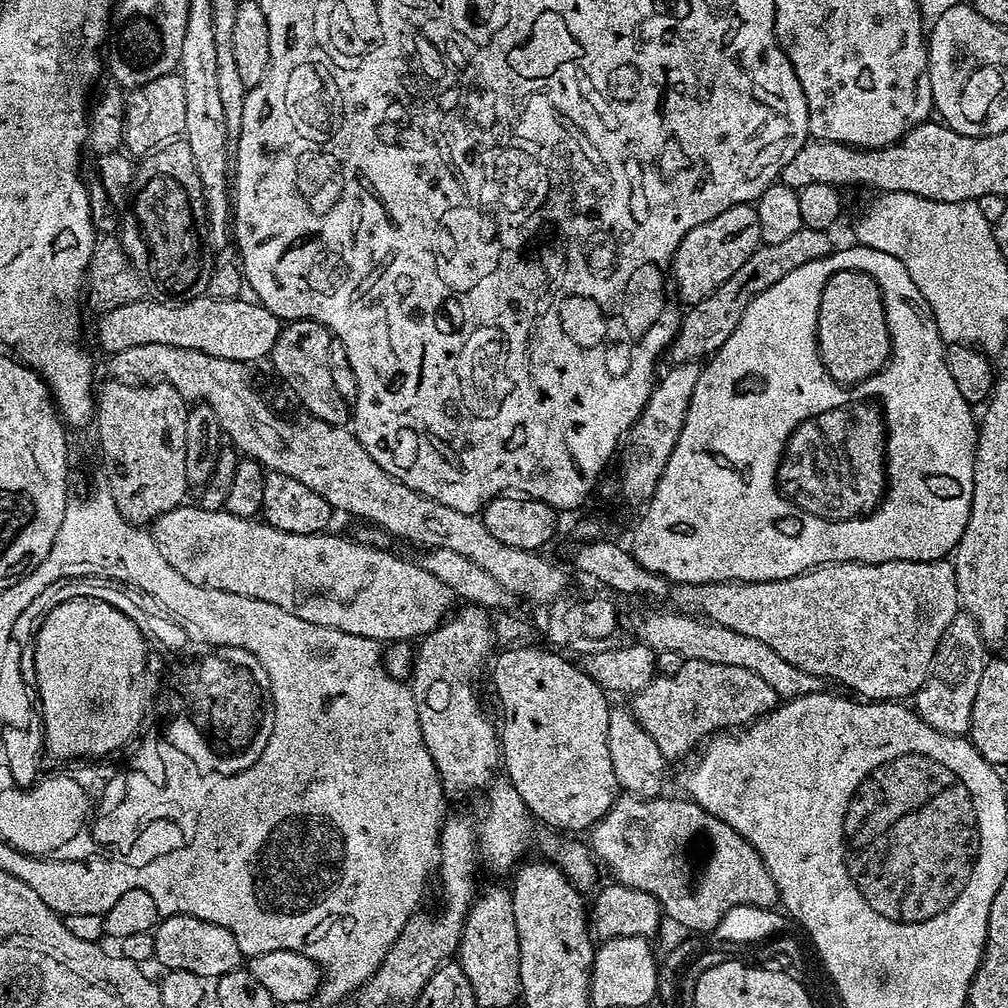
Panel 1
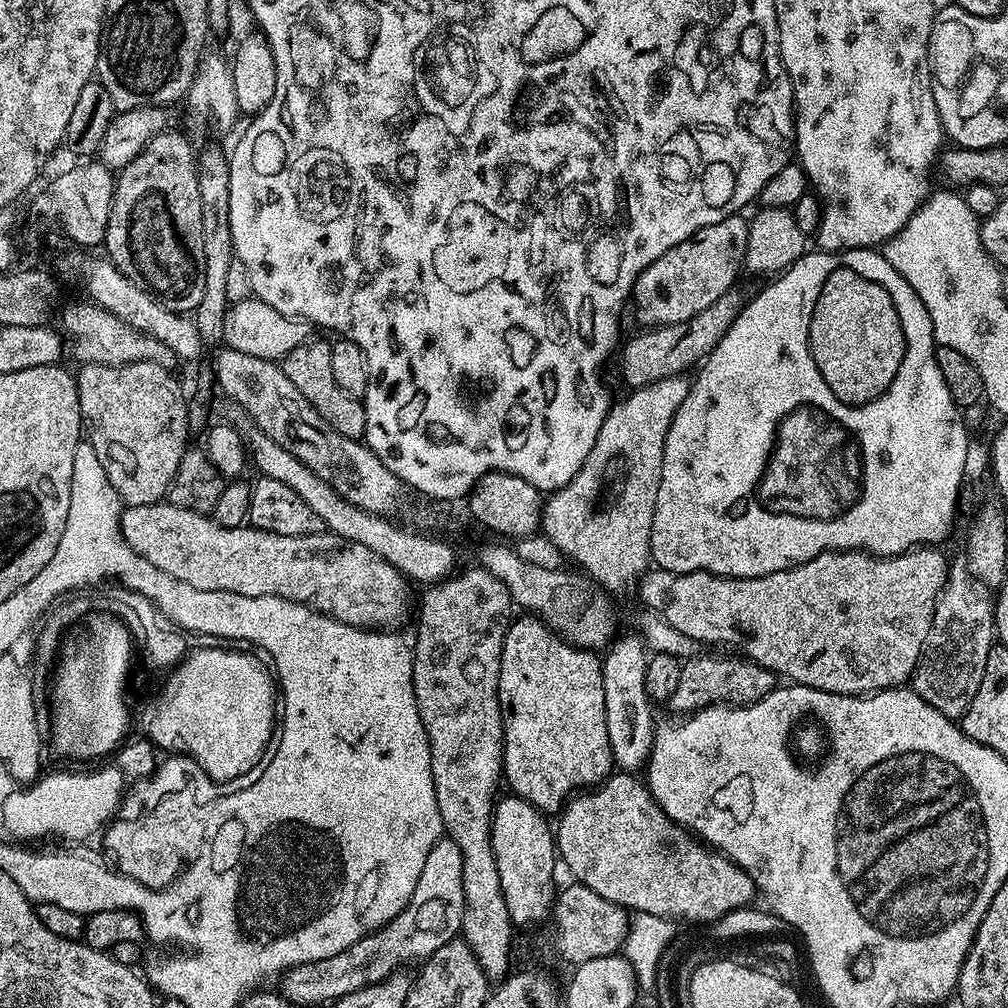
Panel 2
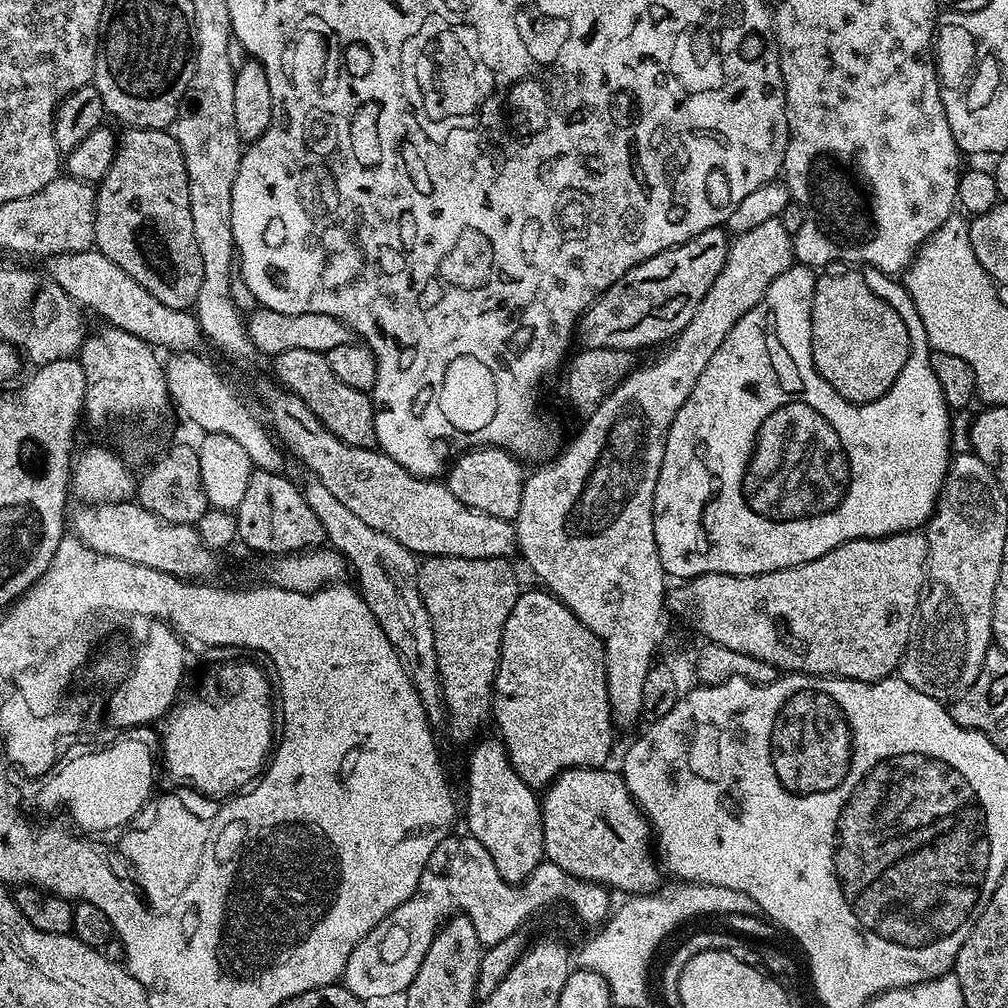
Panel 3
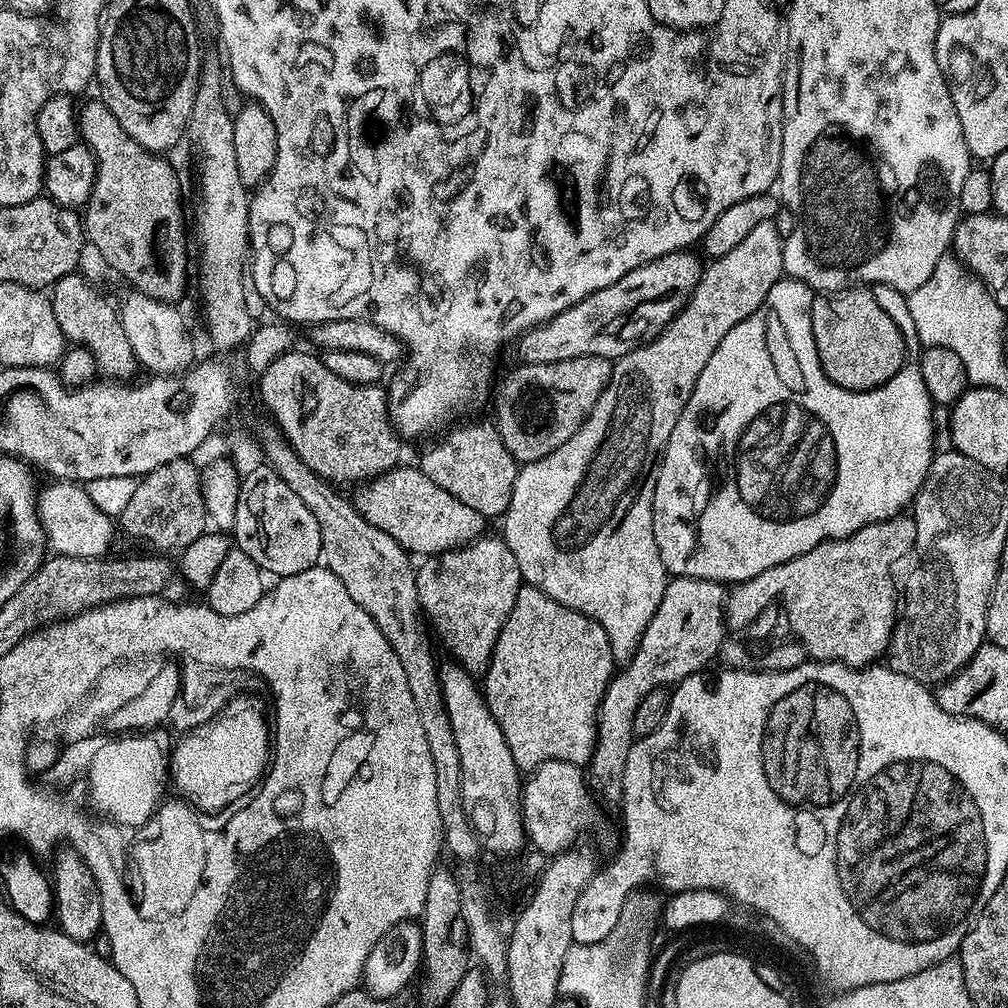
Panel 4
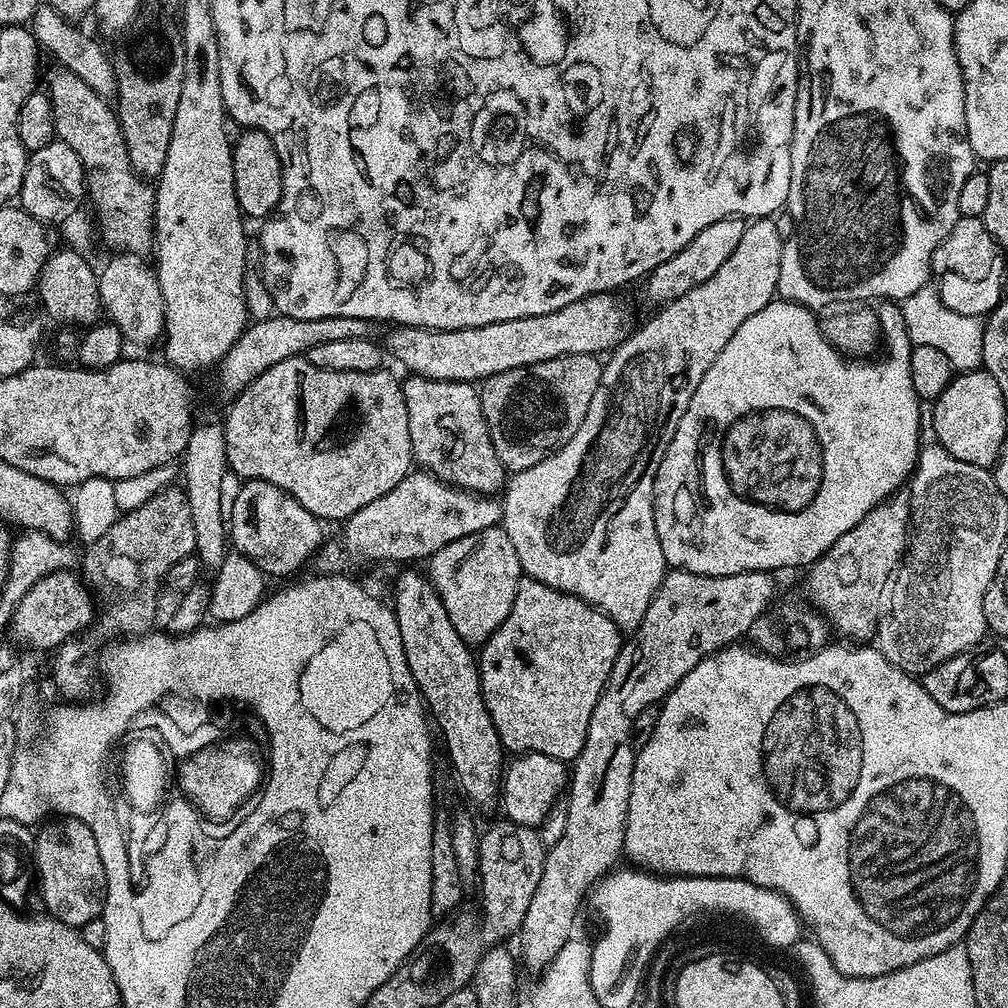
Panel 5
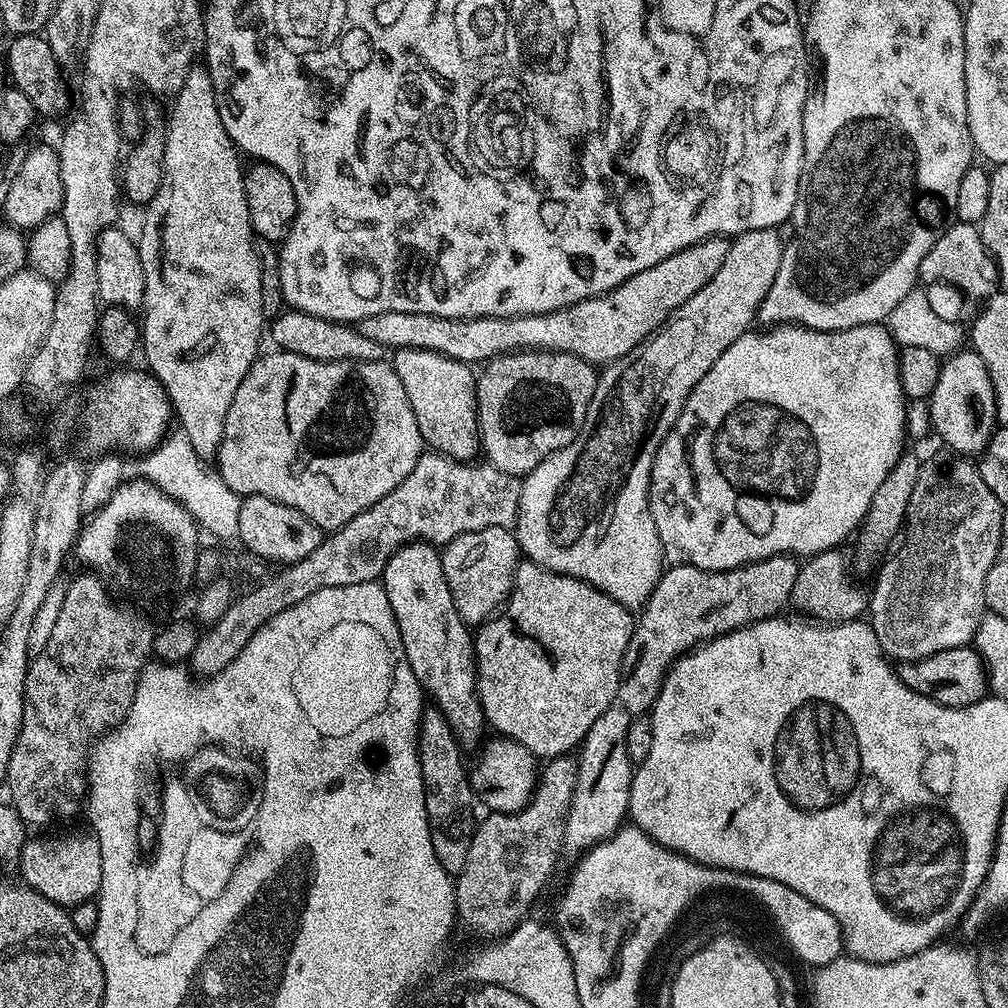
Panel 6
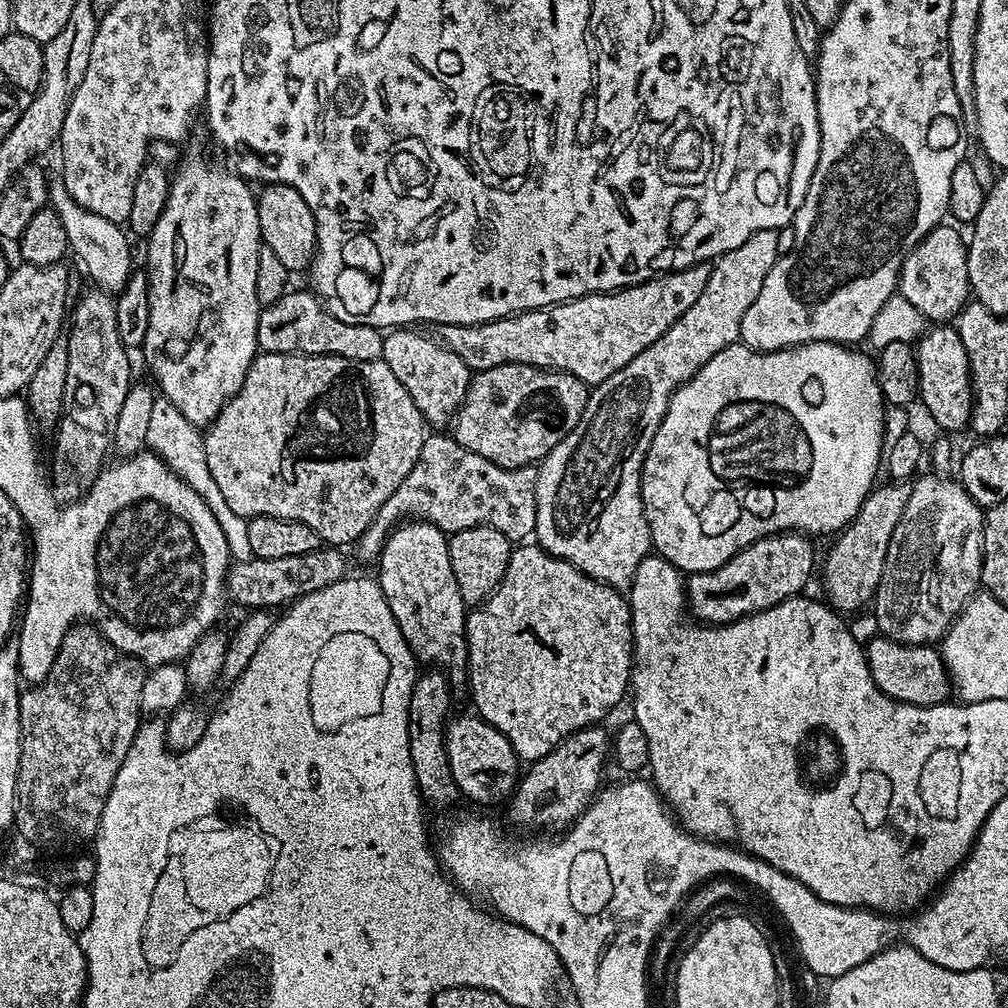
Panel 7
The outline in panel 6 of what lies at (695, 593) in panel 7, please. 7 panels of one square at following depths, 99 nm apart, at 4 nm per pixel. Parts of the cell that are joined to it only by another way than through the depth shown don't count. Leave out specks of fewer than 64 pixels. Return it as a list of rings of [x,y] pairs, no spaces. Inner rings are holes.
[[[771,556],[753,564],[743,564],[740,568],[731,568],[725,572],[702,570],[693,564],[672,564],[665,567],[659,582],[654,586],[650,598],[642,605],[642,611],[635,621],[630,638],[630,646],[626,646],[626,654],[620,671],[618,694],[614,694],[614,702],[590,726],[583,744],[578,750],[578,782],[574,788],[574,798],[570,804],[568,817],[564,820],[563,851],[579,857],[603,840],[609,840],[629,815],[628,803],[632,789],[632,774],[634,766],[626,754],[626,730],[630,730],[630,722],[634,718],[645,715],[651,709],[653,702],[664,681],[668,669],[674,660],[680,659],[685,652],[713,640],[716,636],[724,636],[748,624],[756,624],[769,616],[783,613],[789,607],[791,590],[798,578],[801,565],[795,556]]]

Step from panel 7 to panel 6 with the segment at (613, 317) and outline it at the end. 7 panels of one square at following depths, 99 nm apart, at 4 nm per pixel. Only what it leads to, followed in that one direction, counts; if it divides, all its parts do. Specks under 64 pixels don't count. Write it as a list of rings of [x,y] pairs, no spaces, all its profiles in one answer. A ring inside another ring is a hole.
[[[711,236],[705,240],[699,240],[696,244],[678,250],[678,254],[670,254],[670,258],[658,262],[658,266],[650,266],[642,270],[642,274],[634,274],[634,278],[626,278],[626,282],[622,282],[611,292],[605,292],[602,296],[591,296],[588,300],[579,300],[577,304],[571,304],[569,308],[546,312],[542,316],[479,316],[473,320],[451,320],[430,314],[394,310],[357,320],[354,327],[365,338],[378,342],[378,346],[382,346],[385,350],[417,348],[449,356],[469,366],[480,366],[495,356],[517,350],[565,352],[582,358],[593,366],[607,366],[630,354],[630,350],[634,350],[639,344],[643,344],[656,329],[662,327],[664,321],[676,311],[678,306],[694,298],[694,294],[698,294],[698,290],[702,290],[702,286],[706,286],[706,282],[710,282],[714,274],[718,274],[718,269],[722,267],[722,262],[726,259],[728,245],[729,241],[722,236]]]

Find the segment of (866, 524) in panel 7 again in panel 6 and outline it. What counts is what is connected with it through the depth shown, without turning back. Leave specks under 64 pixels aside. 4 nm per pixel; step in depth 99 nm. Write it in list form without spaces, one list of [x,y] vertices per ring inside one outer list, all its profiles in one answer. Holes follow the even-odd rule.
[[[841,549],[820,552],[801,565],[789,600],[793,609],[824,624],[845,624],[859,619],[867,611],[869,595],[850,578],[848,562],[842,553]]]

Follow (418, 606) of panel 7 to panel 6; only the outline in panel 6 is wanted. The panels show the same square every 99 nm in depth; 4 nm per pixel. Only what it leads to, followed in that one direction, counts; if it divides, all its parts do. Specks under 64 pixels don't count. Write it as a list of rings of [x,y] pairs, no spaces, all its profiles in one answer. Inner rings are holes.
[[[423,542],[402,546],[392,555],[390,562],[386,562],[382,583],[386,590],[386,598],[390,602],[390,610],[398,622],[398,630],[402,634],[402,646],[406,650],[410,670],[414,670],[414,678],[418,678],[421,688],[430,700],[432,696],[431,703],[434,707],[442,710],[446,722],[450,722],[450,730],[456,735],[458,743],[465,749],[472,747],[475,749],[486,736],[484,711],[476,689],[476,645],[469,625],[460,617],[450,598],[450,586],[446,586],[446,574],[442,574],[440,552],[433,545]]]

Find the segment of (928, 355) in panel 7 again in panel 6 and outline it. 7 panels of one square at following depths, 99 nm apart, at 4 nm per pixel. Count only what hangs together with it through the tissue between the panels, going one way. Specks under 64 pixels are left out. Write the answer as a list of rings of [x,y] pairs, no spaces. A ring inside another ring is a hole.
[[[957,350],[947,357],[940,365],[938,382],[927,401],[932,432],[940,435],[941,442],[961,457],[979,457],[998,427],[994,390],[980,355],[971,350]]]

